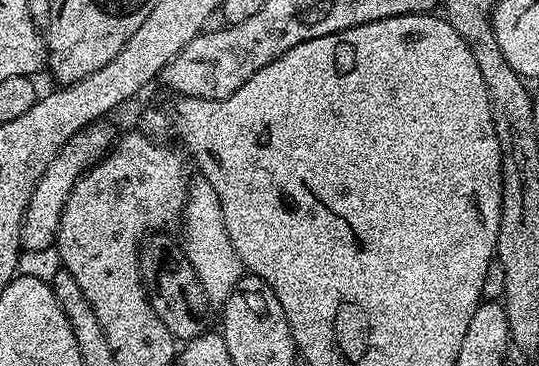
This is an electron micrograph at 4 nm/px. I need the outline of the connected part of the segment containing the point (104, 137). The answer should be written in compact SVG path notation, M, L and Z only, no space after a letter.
M103 122L88 124L77 134L73 134L73 138L69 138L69 142L65 142L62 150L55 155L53 162L49 162L49 170L41 174L21 226L19 243L26 251L45 250L56 243L61 214L65 210L65 202L73 186L83 177L87 169L99 163L111 150L113 135L111 136L110 130L105 125Z

